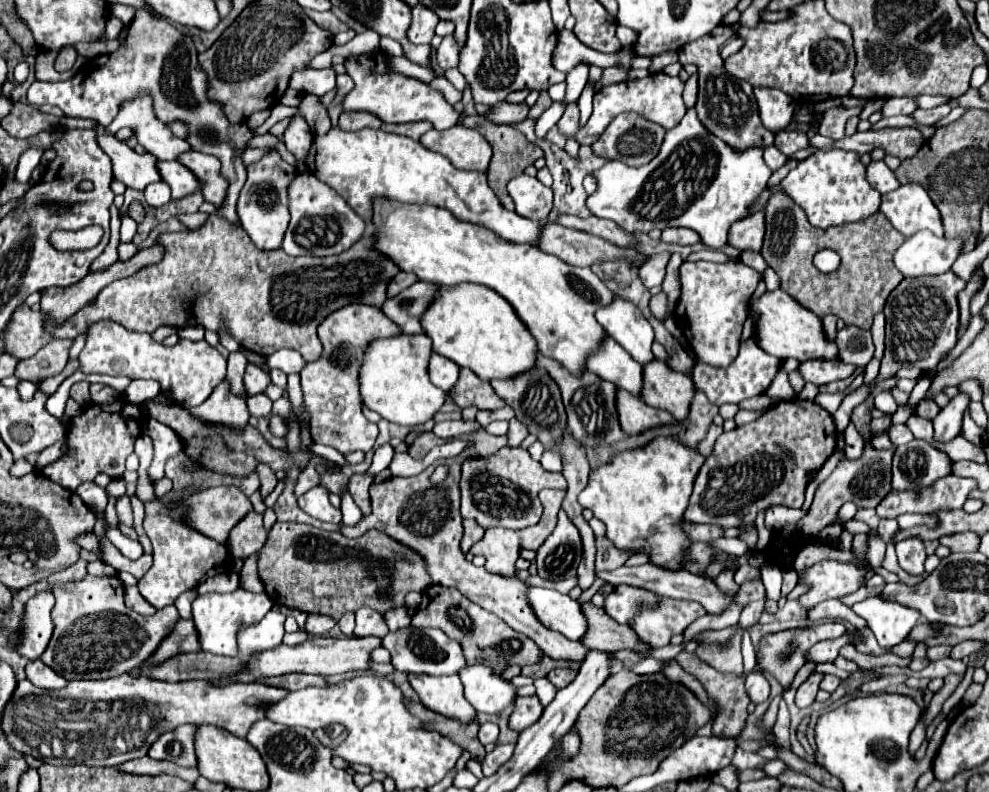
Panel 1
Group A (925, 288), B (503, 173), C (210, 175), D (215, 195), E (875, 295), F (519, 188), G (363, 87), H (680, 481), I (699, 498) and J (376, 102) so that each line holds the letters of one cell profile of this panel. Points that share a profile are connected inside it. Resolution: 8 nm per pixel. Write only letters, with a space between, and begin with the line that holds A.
A
B
C D
E
F
G J
H
I

